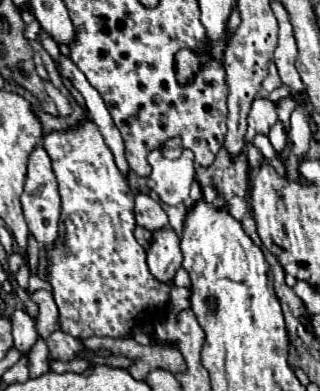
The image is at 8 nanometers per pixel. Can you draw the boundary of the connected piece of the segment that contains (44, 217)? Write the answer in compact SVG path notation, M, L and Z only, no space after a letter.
M38 146L32 154L30 154L30 162L28 162L28 176L26 176L26 184L24 184L24 194L20 196L20 204L24 210L24 220L28 224L28 232L32 234L32 238L44 246L46 250L52 248L58 242L58 220L60 220L60 196L58 196L58 182L56 176L52 172L52 162L48 152Z

